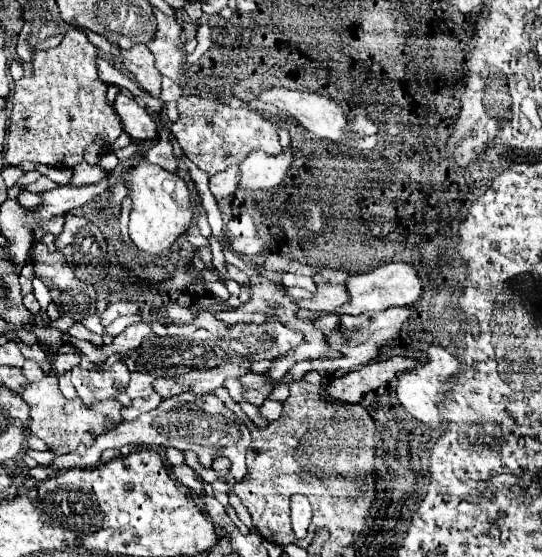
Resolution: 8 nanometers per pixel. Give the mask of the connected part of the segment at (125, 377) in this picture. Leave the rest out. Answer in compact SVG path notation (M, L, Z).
M117 362L111 368L99 372L75 368L75 372L71 372L71 380L77 390L77 396L87 406L91 406L97 400L111 398L115 392L125 392L129 384L129 370L125 362Z

